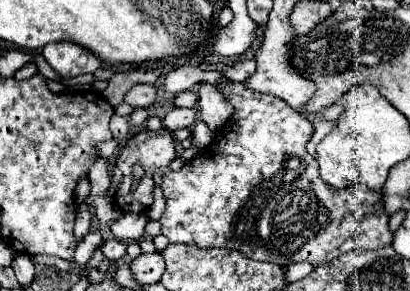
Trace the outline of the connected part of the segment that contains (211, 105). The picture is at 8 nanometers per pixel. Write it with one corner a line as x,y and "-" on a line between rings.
201,83
199,87
199,101
197,101
197,117
207,123
207,127
217,133
225,121
229,119
229,115
233,113
231,105
225,101
225,97
215,89
215,85
209,85
209,83

